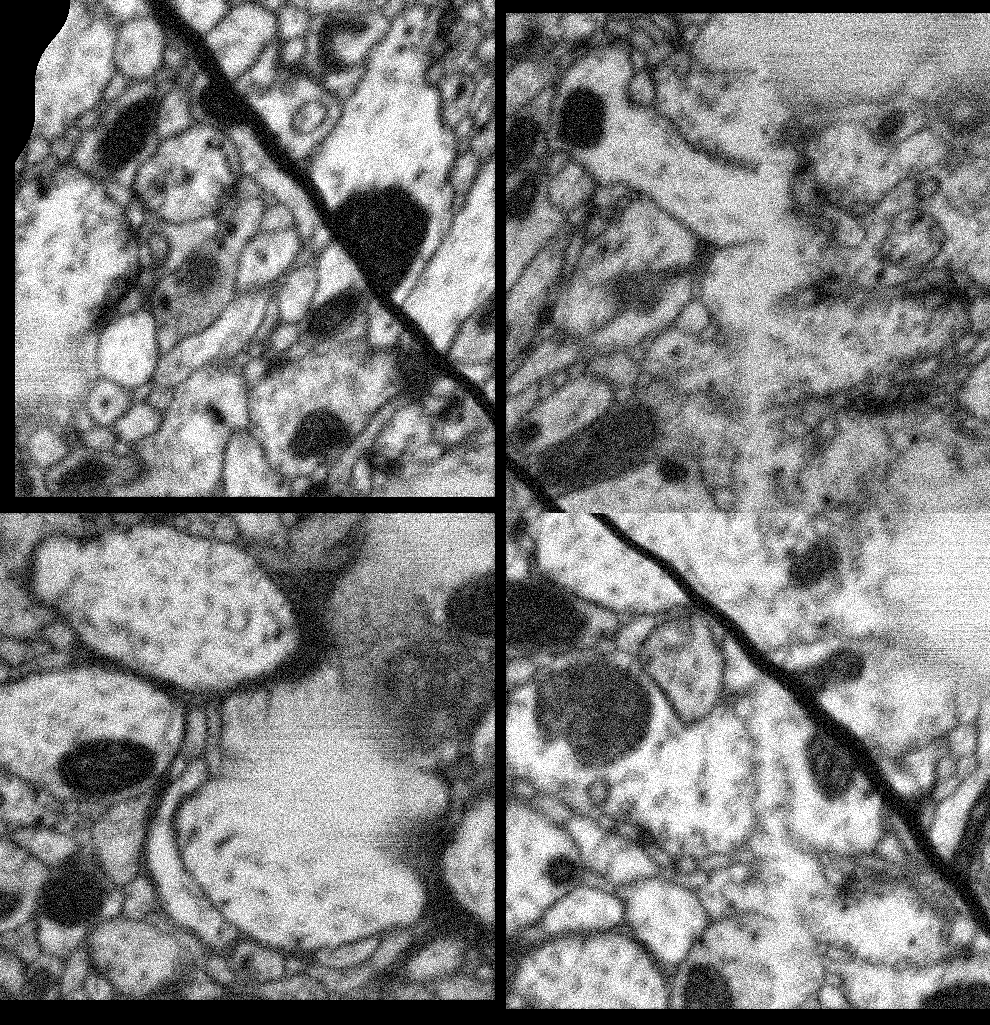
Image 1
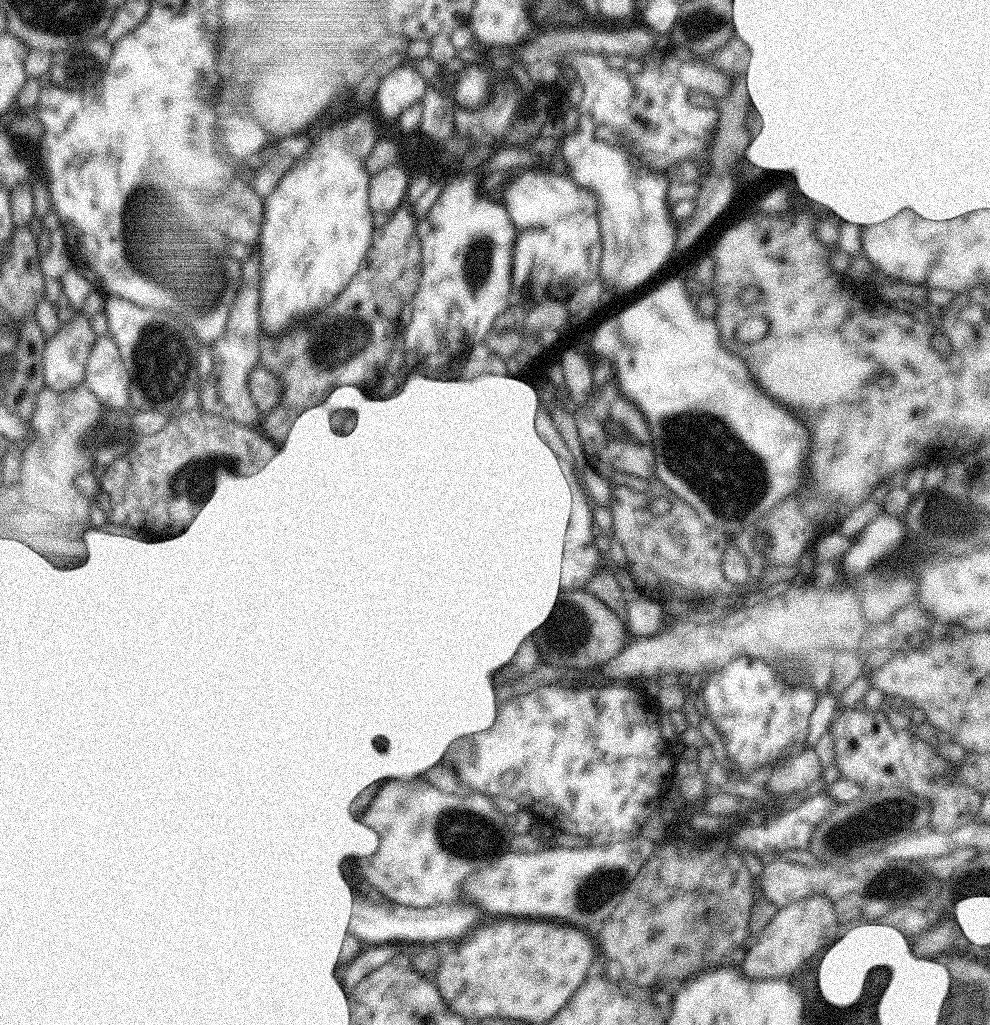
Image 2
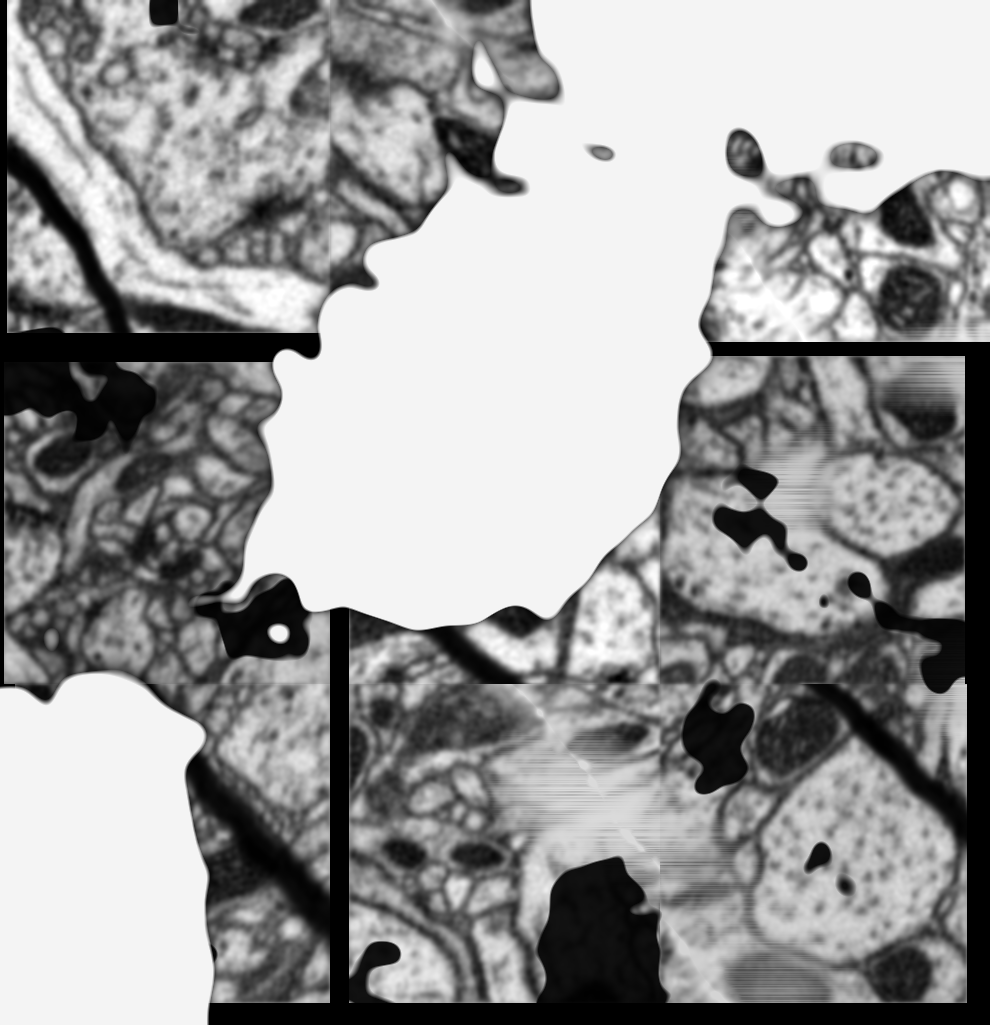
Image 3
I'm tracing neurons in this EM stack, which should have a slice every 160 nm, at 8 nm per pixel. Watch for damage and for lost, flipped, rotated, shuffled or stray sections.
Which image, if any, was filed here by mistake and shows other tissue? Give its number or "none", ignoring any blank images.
none

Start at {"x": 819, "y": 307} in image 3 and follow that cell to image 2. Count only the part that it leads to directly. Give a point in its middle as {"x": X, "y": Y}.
{"x": 64, "y": 362}

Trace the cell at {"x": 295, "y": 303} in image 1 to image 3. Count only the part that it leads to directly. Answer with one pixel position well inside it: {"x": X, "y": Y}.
{"x": 858, "y": 326}

